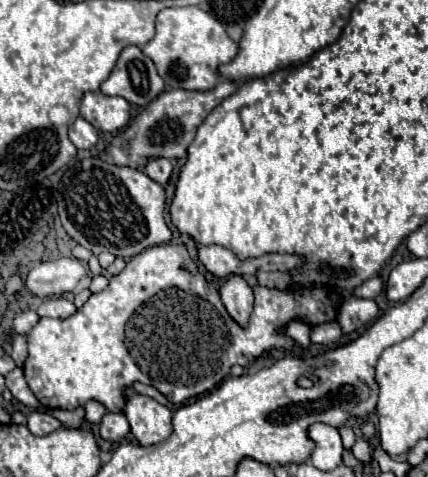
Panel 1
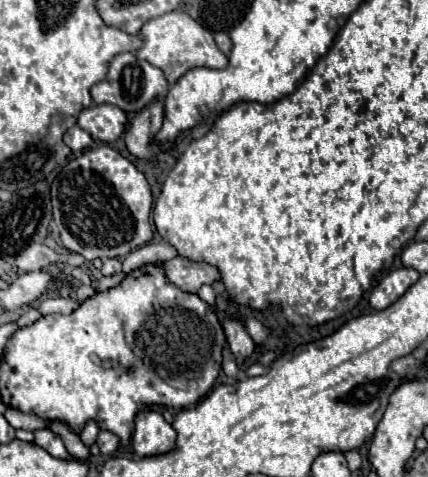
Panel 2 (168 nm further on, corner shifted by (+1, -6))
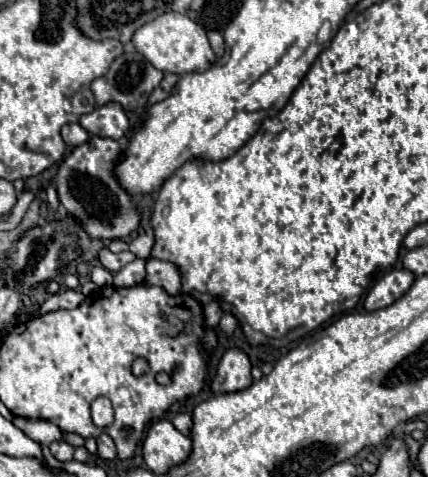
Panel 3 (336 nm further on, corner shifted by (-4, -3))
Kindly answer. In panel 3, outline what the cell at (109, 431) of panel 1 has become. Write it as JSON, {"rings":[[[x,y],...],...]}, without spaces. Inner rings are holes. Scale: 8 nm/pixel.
{"rings":[[[102,434],[102,436],[98,438],[98,456],[104,458],[104,460],[116,458],[116,446],[114,446],[114,440],[112,440],[108,434]]]}

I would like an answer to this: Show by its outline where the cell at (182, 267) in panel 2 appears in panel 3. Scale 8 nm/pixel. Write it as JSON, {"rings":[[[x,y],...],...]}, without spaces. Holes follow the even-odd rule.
{"rings":[[[150,258],[146,264],[146,282],[162,286],[170,296],[176,296],[182,292],[182,276],[180,268],[172,262]]]}

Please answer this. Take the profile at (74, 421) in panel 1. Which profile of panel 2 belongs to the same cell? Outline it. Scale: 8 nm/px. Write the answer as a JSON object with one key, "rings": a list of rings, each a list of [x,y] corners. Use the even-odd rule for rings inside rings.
{"rings":[[[53,421],[53,423],[49,423],[49,429],[51,429],[53,433],[57,433],[57,435],[63,439],[67,451],[69,451],[75,459],[85,461],[85,459],[89,457],[89,449],[81,443],[79,435],[75,435],[67,425],[63,425],[63,423],[59,423],[59,421]]]}

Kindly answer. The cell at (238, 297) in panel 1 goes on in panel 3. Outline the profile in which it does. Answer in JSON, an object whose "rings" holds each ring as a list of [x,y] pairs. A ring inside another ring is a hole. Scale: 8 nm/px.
{"rings":[[[230,348],[216,368],[216,376],[212,378],[212,390],[222,394],[248,388],[252,384],[250,370],[252,364],[248,354],[242,348]]]}

